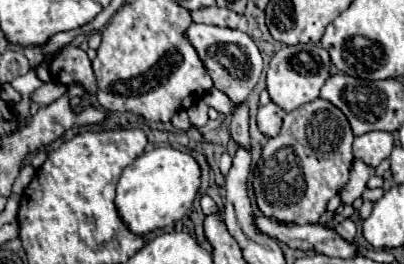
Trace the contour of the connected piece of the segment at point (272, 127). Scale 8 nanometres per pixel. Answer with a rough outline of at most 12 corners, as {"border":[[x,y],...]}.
{"border":[[269,102],[259,106],[257,126],[265,136],[277,136],[283,110]]}

